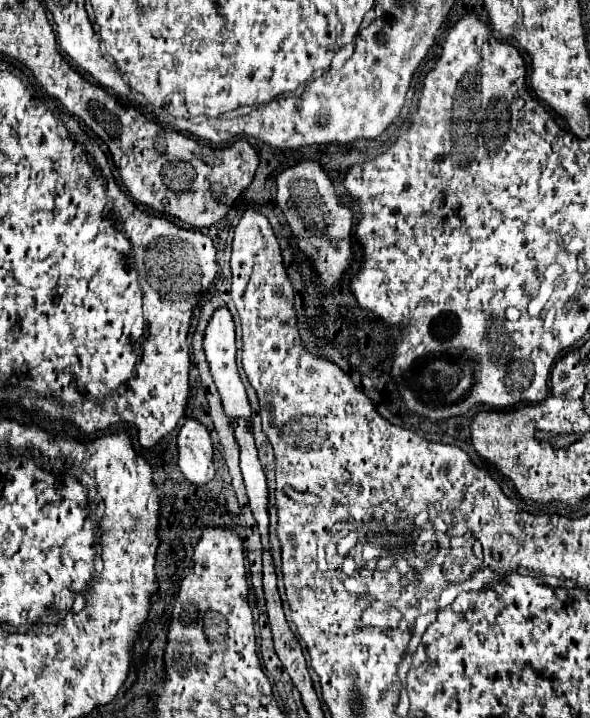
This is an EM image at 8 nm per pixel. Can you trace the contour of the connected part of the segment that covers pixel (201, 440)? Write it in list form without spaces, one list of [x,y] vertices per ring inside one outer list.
[[[187,418],[177,434],[179,468],[185,478],[197,486],[207,484],[215,476],[213,442],[209,430],[197,420]]]

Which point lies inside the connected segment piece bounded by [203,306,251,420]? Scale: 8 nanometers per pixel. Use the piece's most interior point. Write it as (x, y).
(219, 341)

